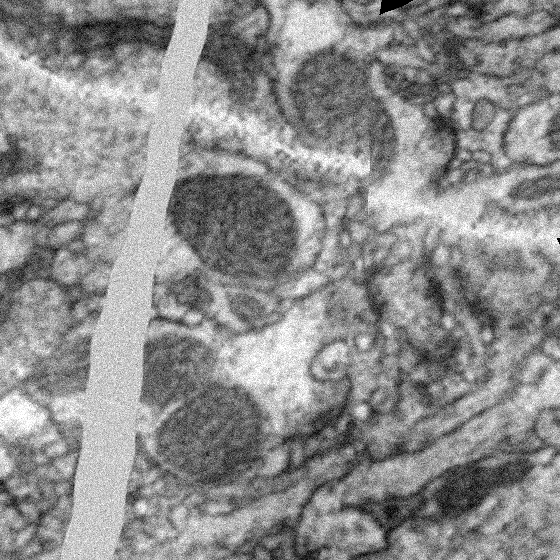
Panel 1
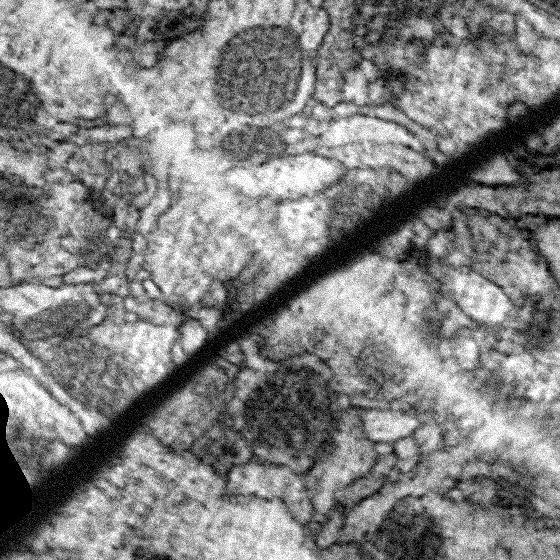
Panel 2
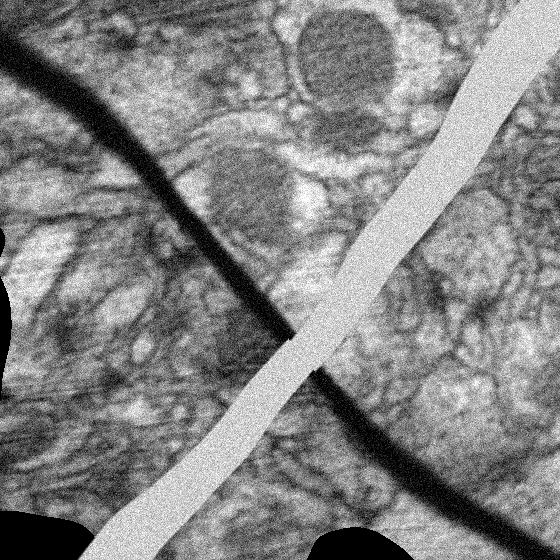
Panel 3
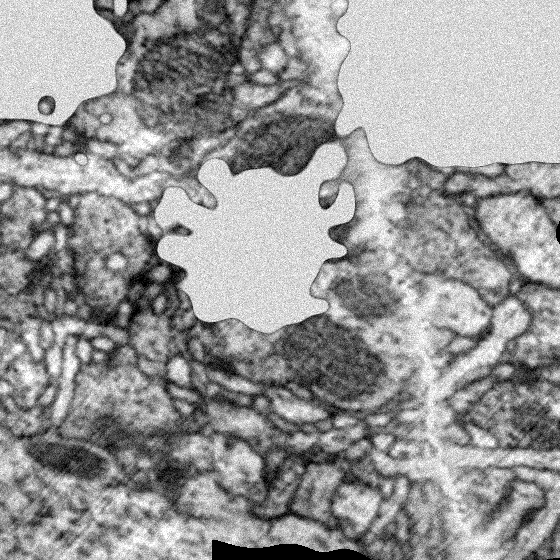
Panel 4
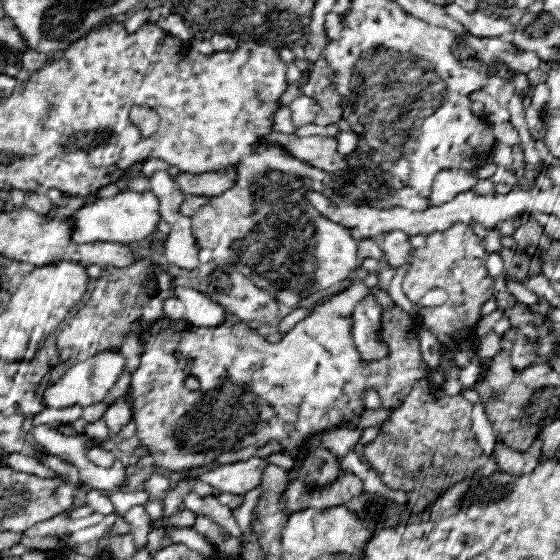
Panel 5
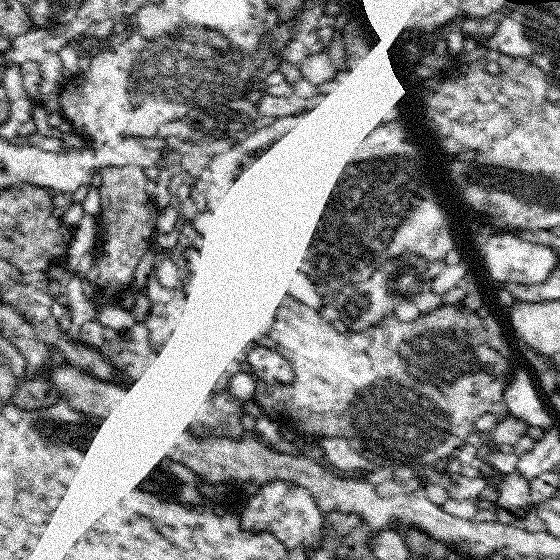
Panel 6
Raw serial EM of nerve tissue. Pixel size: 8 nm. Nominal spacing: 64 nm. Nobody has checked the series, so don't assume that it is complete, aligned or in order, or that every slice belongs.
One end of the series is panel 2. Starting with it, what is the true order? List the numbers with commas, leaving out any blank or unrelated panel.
2, 3, 5, 4, 6, 1

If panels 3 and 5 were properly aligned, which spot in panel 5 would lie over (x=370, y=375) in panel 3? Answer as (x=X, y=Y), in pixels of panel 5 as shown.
(x=348, y=399)

